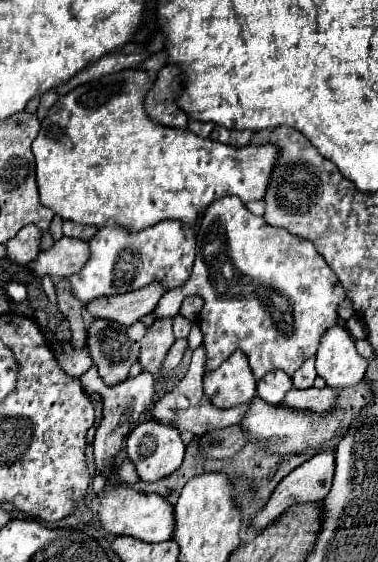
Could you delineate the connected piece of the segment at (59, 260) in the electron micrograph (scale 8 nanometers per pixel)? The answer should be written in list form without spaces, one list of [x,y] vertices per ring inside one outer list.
[[[61,237],[49,251],[41,251],[29,269],[41,277],[71,277],[83,269],[89,259],[89,245],[81,239]]]

